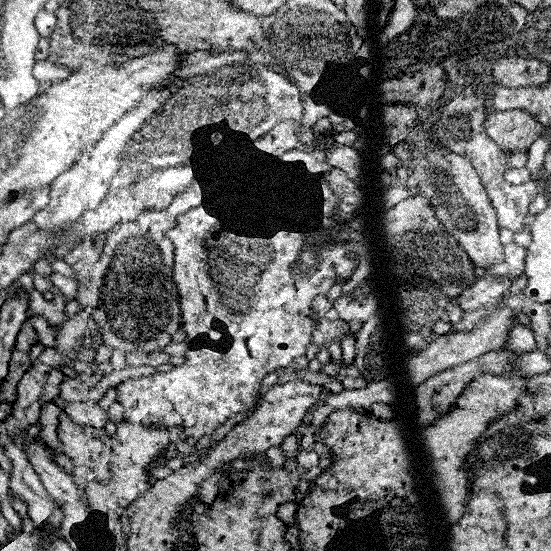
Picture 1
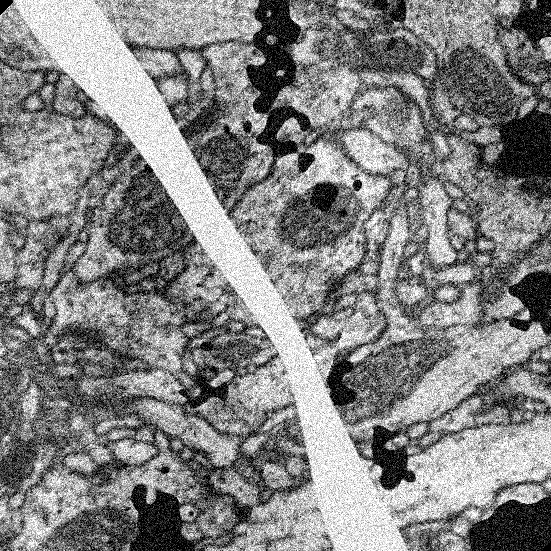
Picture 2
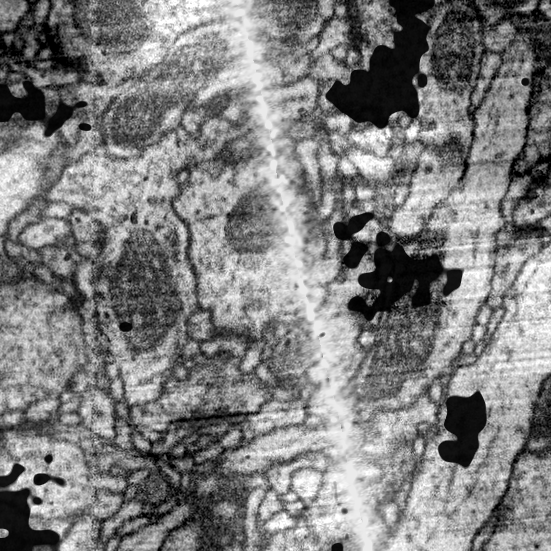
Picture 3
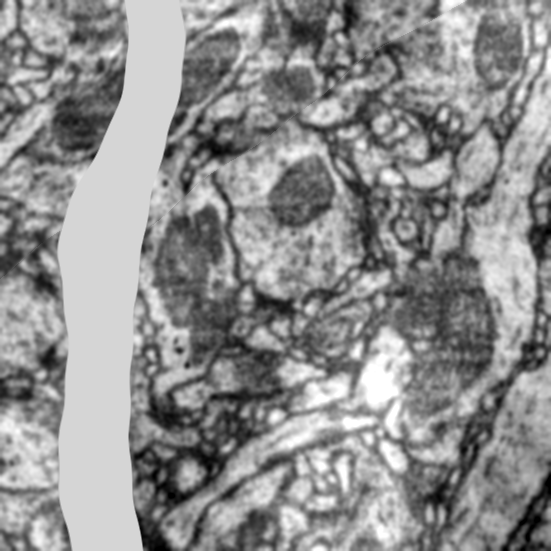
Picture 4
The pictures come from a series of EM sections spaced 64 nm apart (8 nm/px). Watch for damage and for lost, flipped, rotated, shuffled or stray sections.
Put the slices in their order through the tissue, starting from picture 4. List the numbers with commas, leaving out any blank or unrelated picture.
4, 3, 2, 1

